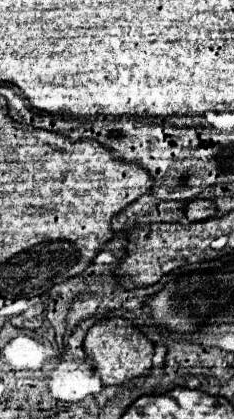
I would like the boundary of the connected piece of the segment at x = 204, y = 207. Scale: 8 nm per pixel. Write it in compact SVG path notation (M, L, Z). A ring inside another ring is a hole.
M193 199L187 203L187 219L189 221L205 221L217 215L217 207L209 199Z

